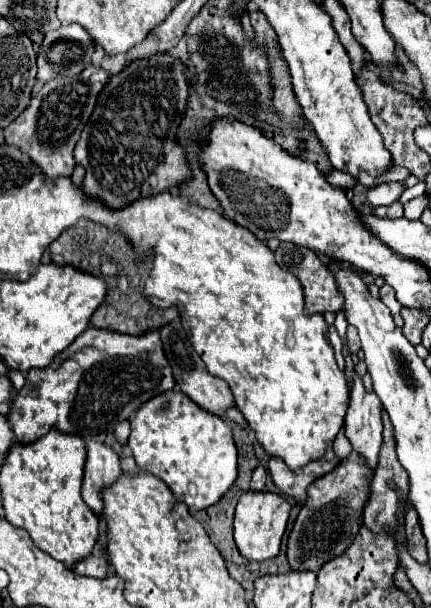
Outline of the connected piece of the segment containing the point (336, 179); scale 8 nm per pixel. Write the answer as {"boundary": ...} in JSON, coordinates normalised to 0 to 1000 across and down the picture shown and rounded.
{"boundary":[[[777,278],[759,288],[759,298],[777,308],[791,308],[791,311],[810,311],[810,308],[824,304],[824,298],[819,298],[819,291],[810,291],[810,285],[791,285],[791,281],[777,281]]]}

